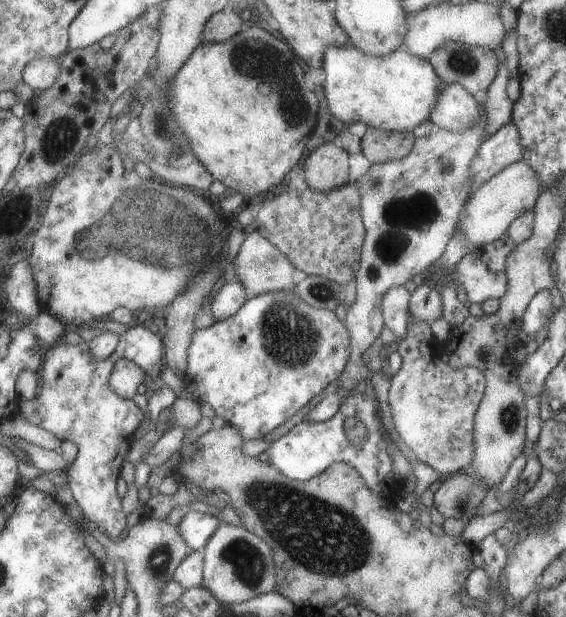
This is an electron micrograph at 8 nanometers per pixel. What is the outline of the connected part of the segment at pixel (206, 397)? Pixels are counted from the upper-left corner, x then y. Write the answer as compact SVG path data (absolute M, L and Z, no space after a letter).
M294 287L289 289L282 289L279 291L265 292L252 298L249 298L233 315L225 319L213 322L205 328L195 330L190 337L186 355L186 370L184 371L183 379L184 387L193 395L193 399L198 403L208 403L212 410L222 417L227 423L235 426L240 431L244 441L248 439L264 436L269 431L273 431L276 426L281 425L289 419L298 409L302 408L308 401L319 395L326 385L331 381L335 381L342 372L342 369L347 363L350 354L350 337L347 328L334 312L323 309L311 307L305 303L295 292Z

